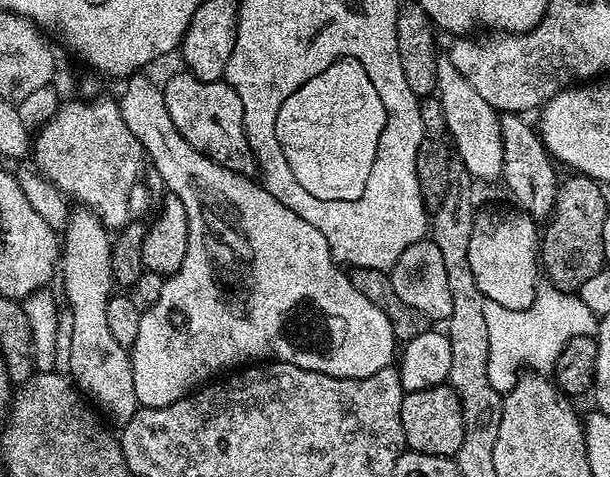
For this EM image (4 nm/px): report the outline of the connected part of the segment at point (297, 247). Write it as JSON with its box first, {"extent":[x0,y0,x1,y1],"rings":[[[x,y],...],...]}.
{"extent":[117,75,396,409],"rings":[[[131,75],[125,78],[124,91],[117,98],[120,107],[120,115],[124,115],[124,123],[128,123],[128,131],[136,135],[136,139],[142,145],[143,154],[154,164],[158,177],[167,186],[169,193],[176,195],[180,203],[184,203],[184,211],[188,211],[188,251],[184,254],[184,263],[180,263],[180,271],[176,271],[171,277],[164,280],[164,291],[160,291],[160,299],[156,299],[154,305],[149,306],[143,312],[140,319],[140,331],[136,335],[136,343],[130,353],[132,363],[132,383],[136,387],[136,399],[139,406],[155,409],[156,407],[168,407],[179,401],[181,397],[194,392],[195,389],[207,384],[211,379],[225,374],[227,371],[237,370],[247,363],[258,363],[263,359],[292,363],[296,367],[304,367],[308,371],[327,373],[333,377],[351,377],[360,379],[368,375],[376,375],[376,371],[391,368],[396,357],[396,338],[392,331],[392,323],[372,299],[364,299],[360,291],[356,291],[351,274],[339,262],[334,260],[328,247],[328,239],[312,227],[312,223],[304,223],[300,215],[296,215],[280,199],[276,199],[266,190],[265,184],[251,179],[245,173],[233,173],[220,163],[216,163],[208,155],[196,151],[180,131],[176,131],[176,123],[172,123],[172,115],[168,115],[168,107],[164,103],[164,95],[159,86],[154,86],[146,75]]]}

